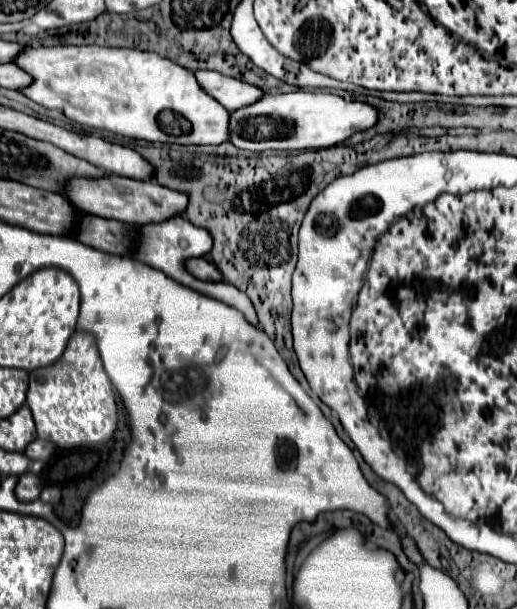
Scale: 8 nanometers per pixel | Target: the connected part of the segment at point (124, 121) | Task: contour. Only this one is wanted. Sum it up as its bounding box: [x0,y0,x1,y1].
[16,45,230,144]

